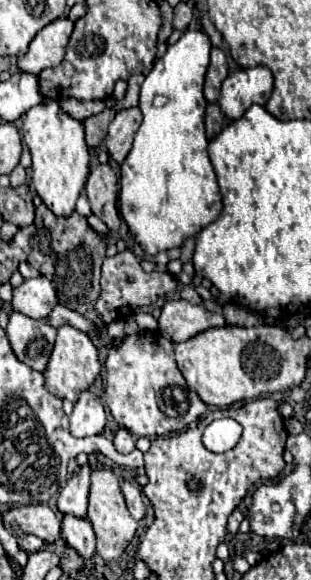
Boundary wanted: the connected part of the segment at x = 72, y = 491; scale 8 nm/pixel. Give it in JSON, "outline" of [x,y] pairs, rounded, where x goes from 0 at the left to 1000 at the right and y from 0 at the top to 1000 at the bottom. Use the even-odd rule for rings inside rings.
{"outline":[[[315,778],[283,784],[277,802],[212,833],[212,840],[186,853],[186,881],[206,888],[238,888],[277,895],[277,871],[283,871],[283,840],[289,840],[289,816],[315,798]]]}

